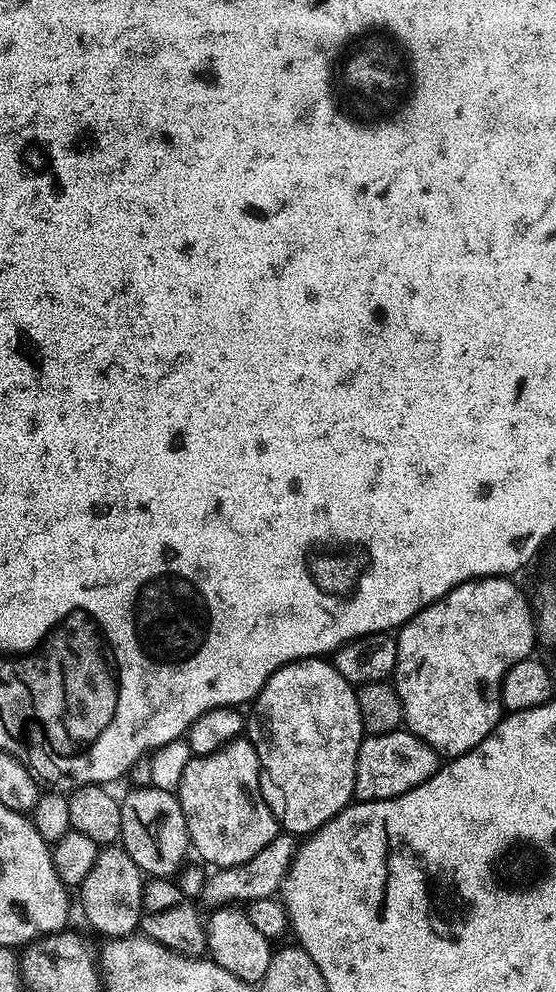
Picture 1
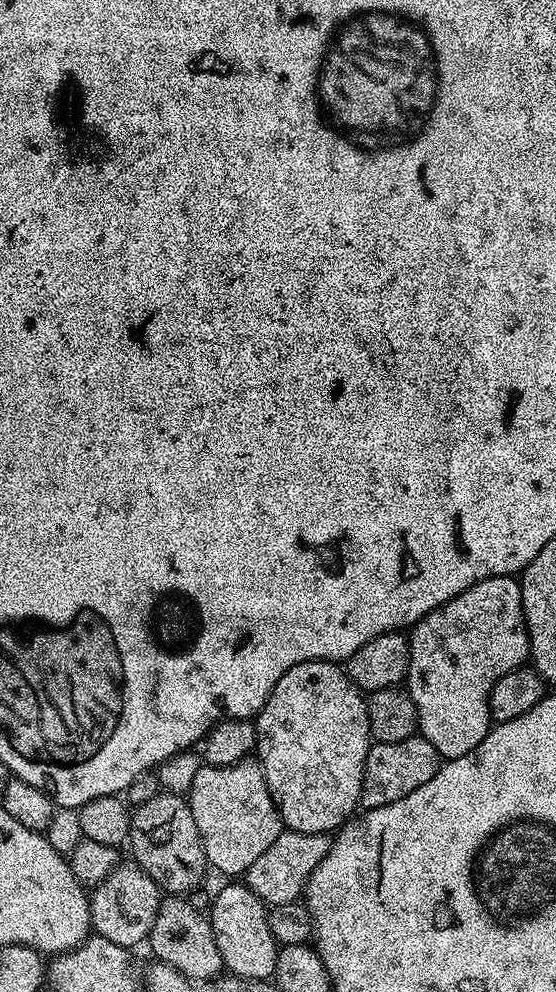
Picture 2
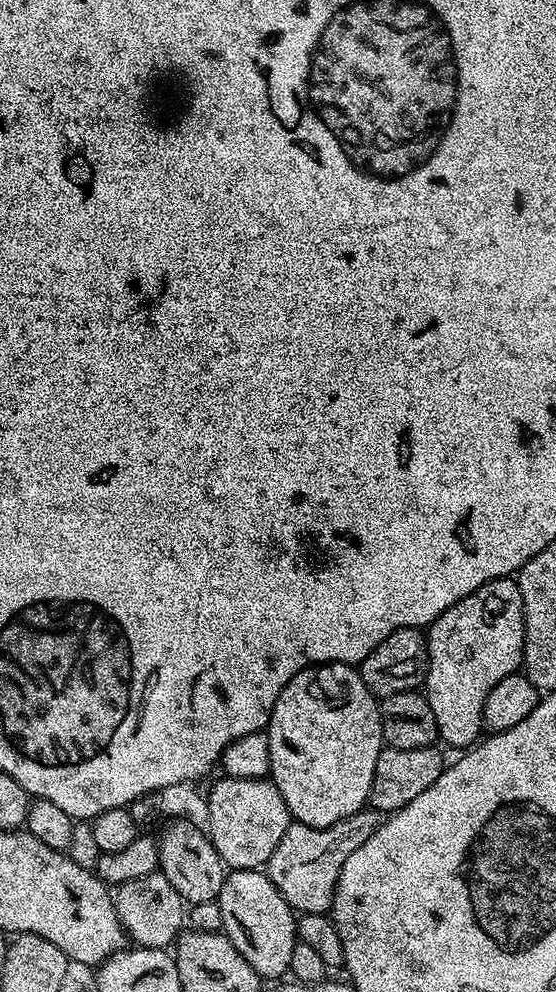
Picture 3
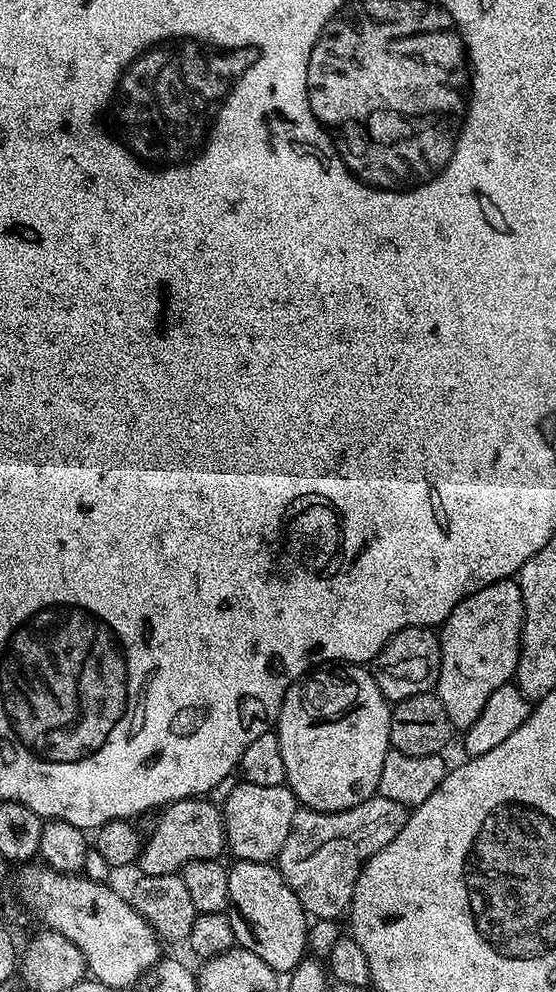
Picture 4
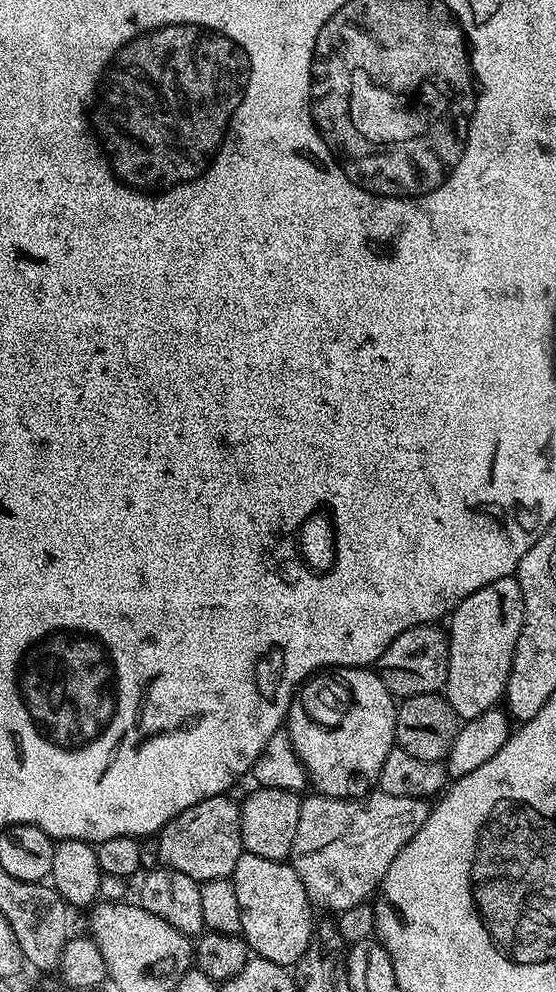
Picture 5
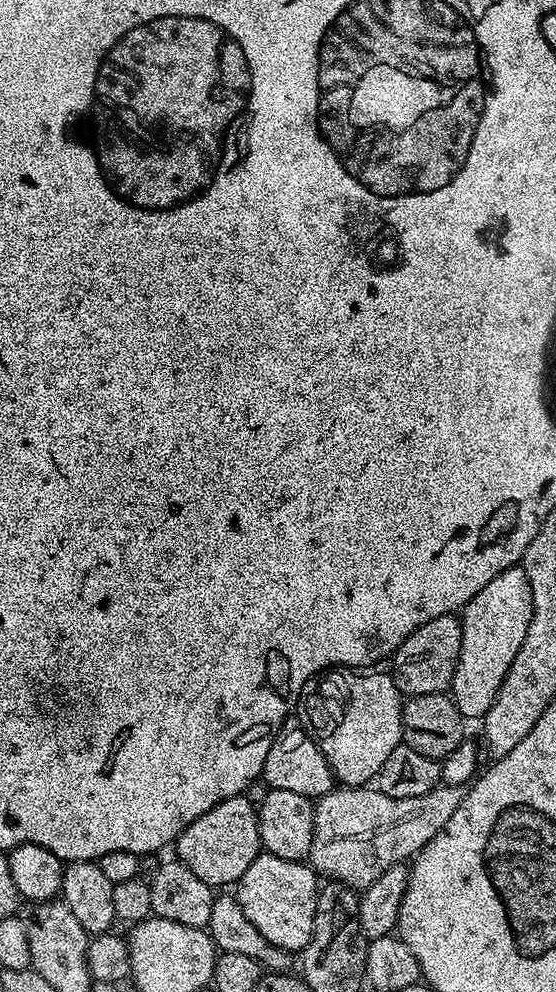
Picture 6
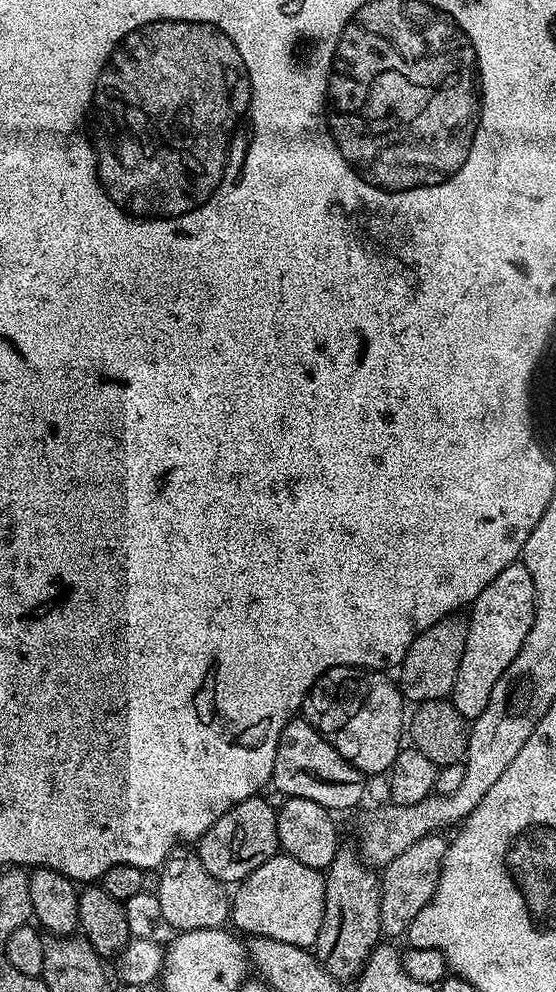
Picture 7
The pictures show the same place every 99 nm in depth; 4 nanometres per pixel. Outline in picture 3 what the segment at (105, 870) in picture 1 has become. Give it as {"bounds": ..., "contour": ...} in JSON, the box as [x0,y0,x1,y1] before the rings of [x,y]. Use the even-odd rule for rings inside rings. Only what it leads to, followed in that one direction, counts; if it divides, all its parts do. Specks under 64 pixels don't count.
{"bounds":[114,870,186,949],"contour":[[[158,870],[119,885],[114,892],[114,903],[127,939],[142,948],[167,949],[186,924],[184,899]]]}

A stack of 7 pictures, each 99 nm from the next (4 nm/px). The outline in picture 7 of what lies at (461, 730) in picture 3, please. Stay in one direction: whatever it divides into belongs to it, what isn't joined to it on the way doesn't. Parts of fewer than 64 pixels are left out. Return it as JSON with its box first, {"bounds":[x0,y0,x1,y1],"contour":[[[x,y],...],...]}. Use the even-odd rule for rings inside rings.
{"bounds":[450,562,536,722],"contour":[[[522,562],[506,566],[506,570],[472,601],[467,617],[466,650],[462,650],[462,666],[458,666],[458,678],[450,699],[458,714],[471,722],[486,710],[494,682],[498,682],[506,666],[514,662],[518,650],[522,650],[522,642],[526,642],[526,634],[530,634],[530,626],[534,626],[536,591],[530,570],[526,570]]]}

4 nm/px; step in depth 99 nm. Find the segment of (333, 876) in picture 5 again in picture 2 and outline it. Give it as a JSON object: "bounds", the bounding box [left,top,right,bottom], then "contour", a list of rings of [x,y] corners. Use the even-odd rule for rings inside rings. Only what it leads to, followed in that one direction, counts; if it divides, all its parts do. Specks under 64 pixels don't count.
{"bounds":[243,830,330,908],"contour":[[[282,830],[274,846],[270,846],[270,850],[265,850],[244,871],[243,883],[247,884],[250,890],[254,890],[254,894],[258,894],[265,906],[276,908],[297,902],[305,895],[310,874],[314,874],[318,862],[326,858],[329,847],[330,840],[327,835]]]}

